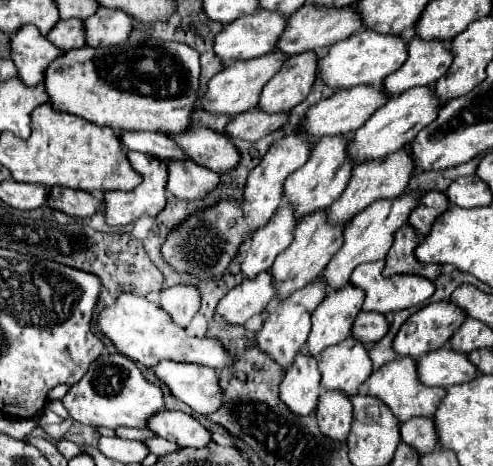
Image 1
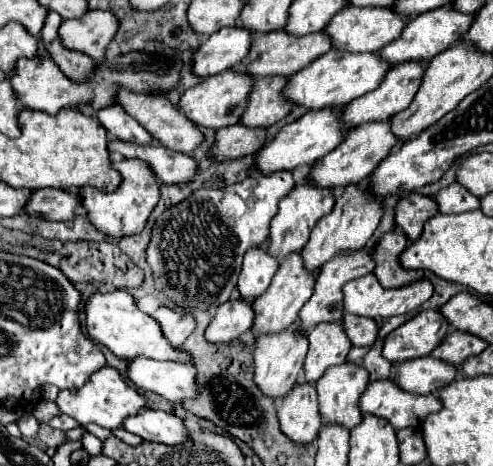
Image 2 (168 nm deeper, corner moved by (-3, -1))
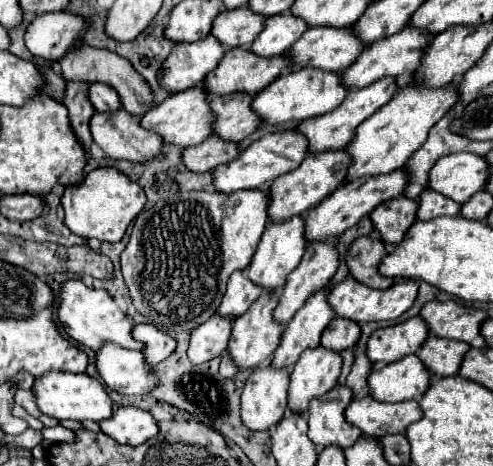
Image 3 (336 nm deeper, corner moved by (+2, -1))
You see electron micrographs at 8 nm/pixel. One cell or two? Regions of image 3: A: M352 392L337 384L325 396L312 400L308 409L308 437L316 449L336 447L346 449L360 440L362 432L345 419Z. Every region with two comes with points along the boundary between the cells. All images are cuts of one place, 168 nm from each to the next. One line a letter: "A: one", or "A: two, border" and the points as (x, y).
A: one

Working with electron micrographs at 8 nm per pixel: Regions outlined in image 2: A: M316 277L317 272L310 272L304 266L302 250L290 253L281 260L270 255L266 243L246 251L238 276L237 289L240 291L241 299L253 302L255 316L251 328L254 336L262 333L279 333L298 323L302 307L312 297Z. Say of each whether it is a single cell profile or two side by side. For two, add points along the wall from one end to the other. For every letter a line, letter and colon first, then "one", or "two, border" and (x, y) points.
A: two, border (279, 260), (268, 286), (252, 301)

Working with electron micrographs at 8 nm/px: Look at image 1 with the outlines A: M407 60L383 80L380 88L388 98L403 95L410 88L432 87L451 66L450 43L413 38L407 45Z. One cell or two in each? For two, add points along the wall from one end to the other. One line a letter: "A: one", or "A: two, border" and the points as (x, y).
A: one

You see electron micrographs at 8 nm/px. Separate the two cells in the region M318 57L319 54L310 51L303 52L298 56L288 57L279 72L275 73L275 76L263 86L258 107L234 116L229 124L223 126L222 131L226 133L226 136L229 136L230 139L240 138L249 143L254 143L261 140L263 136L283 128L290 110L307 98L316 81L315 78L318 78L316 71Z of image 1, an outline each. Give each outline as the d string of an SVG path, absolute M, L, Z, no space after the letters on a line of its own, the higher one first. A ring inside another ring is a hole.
M303 52L298 56L288 57L279 72L263 86L259 98L259 110L267 114L289 113L303 102L312 90L317 76L316 52Z
M259 107L252 108L250 111L238 114L231 119L229 124L223 126L223 132L230 139L240 138L247 142L257 142L263 136L283 128L286 124L288 113L267 114Z

